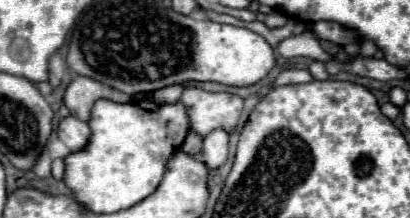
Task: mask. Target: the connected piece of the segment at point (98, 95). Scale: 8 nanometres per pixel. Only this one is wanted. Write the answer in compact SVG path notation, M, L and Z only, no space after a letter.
M75 77L71 85L65 91L65 105L71 111L71 115L79 117L81 121L89 121L91 107L97 99L111 99L117 103L129 103L131 97L125 93L119 93L117 89L111 89L95 79L89 77Z

